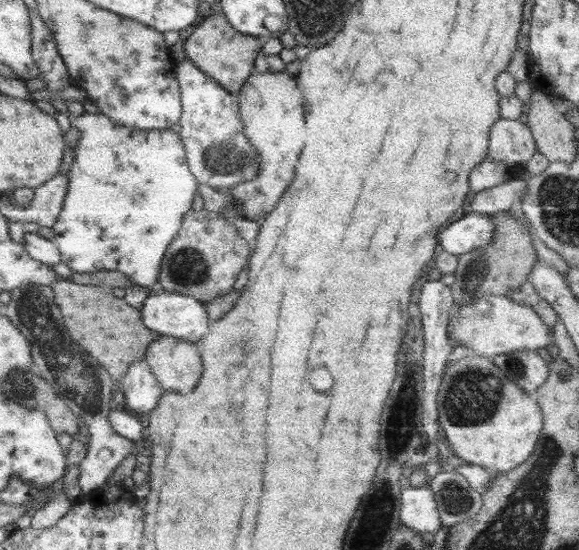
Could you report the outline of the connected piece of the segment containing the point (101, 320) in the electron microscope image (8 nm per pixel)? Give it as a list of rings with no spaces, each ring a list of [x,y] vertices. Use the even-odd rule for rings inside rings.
[[[59,279],[53,287],[73,337],[111,372],[119,385],[131,366],[146,359],[150,345],[163,336],[147,327],[141,310],[129,305],[123,297],[114,295],[109,288],[82,285],[71,279]]]

